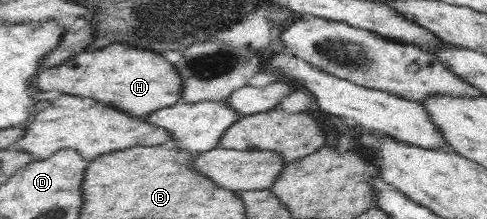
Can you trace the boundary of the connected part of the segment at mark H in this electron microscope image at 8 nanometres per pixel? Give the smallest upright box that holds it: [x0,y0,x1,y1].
[33,43,183,117]

